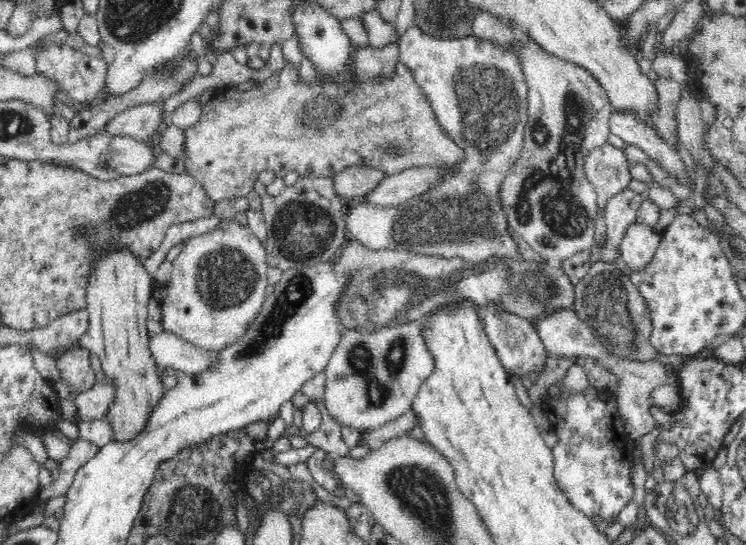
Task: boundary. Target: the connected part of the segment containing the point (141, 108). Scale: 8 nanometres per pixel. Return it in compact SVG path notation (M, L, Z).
M161 102L142 103L119 112L105 129L111 136L130 136L141 141L154 138L164 127Z

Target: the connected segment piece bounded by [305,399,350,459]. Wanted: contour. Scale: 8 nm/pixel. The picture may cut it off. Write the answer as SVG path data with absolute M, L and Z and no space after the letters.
M325 400L318 402L320 413L322 413L322 424L310 436L305 439L307 443L316 446L317 450L322 448L327 456L331 458L346 458L350 448L344 442L342 433L340 433L340 425L334 421L332 415L328 415L328 410L325 408Z

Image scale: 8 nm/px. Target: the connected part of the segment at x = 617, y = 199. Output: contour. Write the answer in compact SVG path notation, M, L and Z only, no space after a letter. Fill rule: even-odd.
M629 188L608 199L604 208L607 229L604 246L599 253L600 261L614 263L620 256L619 244L624 238L627 226L638 220L638 209L642 201L640 193Z

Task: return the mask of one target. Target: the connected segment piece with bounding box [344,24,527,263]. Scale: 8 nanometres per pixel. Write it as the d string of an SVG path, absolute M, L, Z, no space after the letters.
M409 26L397 42L399 60L412 69L416 83L424 91L436 119L447 136L464 149L464 162L444 166L446 178L432 190L418 194L407 204L377 209L363 201L352 201L346 209L345 228L349 238L369 249L392 249L412 251L421 255L462 257L465 261L485 261L489 256L520 259L514 239L507 231L507 216L503 214L499 201L499 188L509 168L518 160L523 149L522 138L527 123L527 86L517 57L515 39L510 46L496 46L489 40L480 40L472 35L459 40L438 40L428 36L417 26Z

